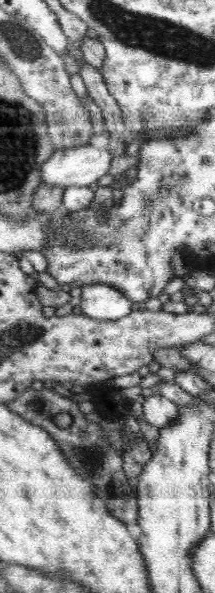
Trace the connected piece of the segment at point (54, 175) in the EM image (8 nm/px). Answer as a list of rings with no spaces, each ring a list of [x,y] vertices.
[[[97,146],[57,149],[42,166],[42,182],[51,186],[93,186],[108,174],[114,154]]]

